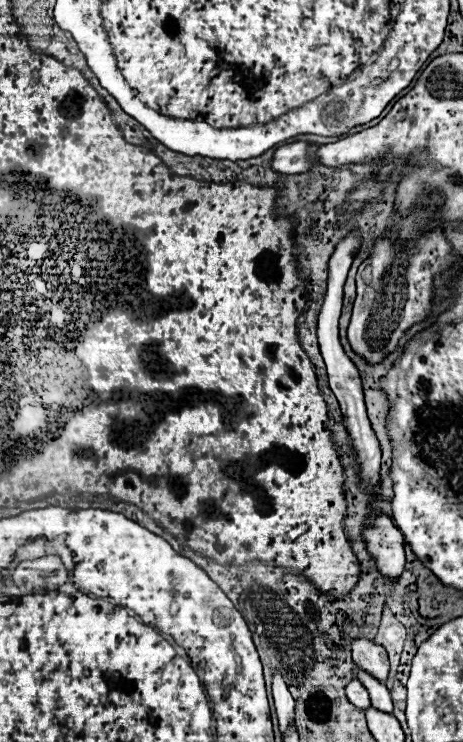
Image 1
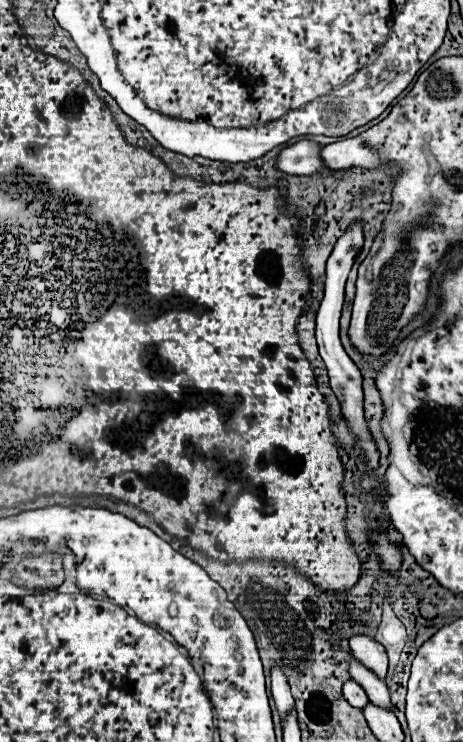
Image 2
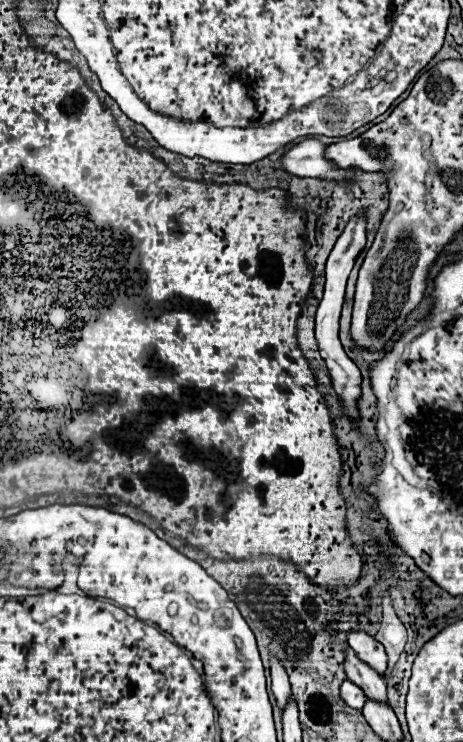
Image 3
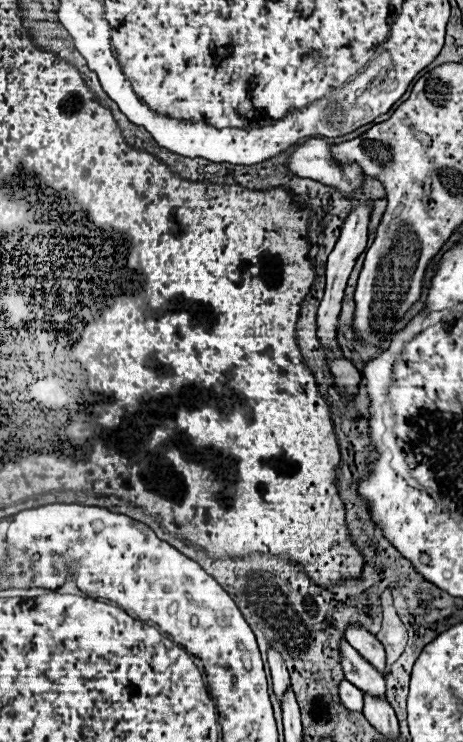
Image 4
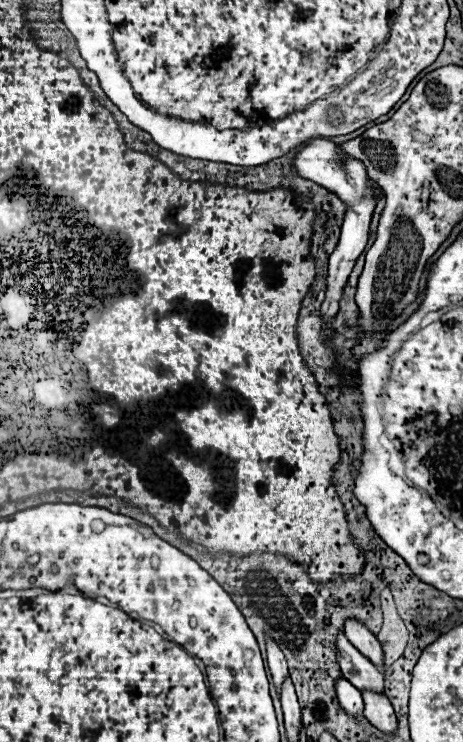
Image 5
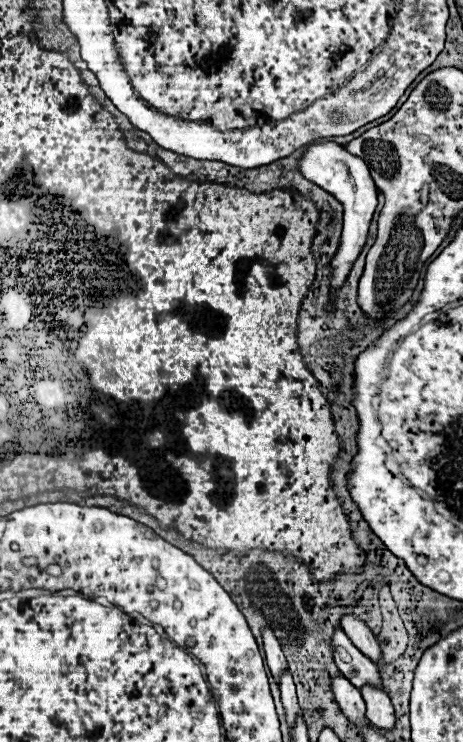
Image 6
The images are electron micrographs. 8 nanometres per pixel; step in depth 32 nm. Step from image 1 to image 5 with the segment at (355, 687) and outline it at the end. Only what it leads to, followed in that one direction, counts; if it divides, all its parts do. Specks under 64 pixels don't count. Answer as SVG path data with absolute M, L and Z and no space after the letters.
M344 678L336 682L336 696L348 714L352 714L352 716L362 714L362 710L364 710L362 692L358 688L354 688L350 682L346 682Z

